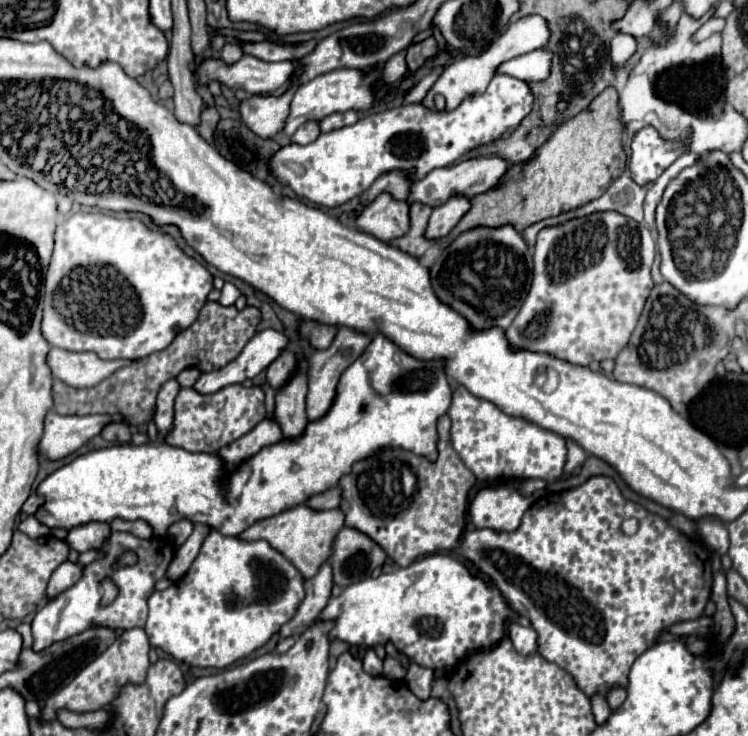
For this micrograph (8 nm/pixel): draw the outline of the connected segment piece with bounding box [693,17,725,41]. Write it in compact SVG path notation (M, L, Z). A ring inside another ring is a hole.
M713 17L713 19L709 19L697 33L695 33L695 41L699 41L699 39L705 39L705 37L709 37L709 35L713 35L713 33L721 33L723 31L723 25L725 25L725 19L721 19L721 17Z

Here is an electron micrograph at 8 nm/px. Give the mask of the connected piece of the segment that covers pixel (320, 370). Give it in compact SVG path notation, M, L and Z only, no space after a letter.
M341 327L333 339L333 343L323 349L323 351L315 351L309 361L307 361L307 381L309 381L309 391L307 391L307 419L313 423L317 419L321 419L323 415L327 415L327 411L331 409L335 395L337 395L337 383L341 373L365 351L365 347L369 345L371 337L357 333L353 329Z

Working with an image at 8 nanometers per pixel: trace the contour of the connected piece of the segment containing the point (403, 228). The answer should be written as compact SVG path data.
M381 193L359 213L355 223L365 233L389 243L409 231L409 205L395 201L389 193Z

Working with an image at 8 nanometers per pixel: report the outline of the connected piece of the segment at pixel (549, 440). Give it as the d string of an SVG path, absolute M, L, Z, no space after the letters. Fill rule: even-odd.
M457 387L449 407L451 417L451 441L463 463L473 471L479 481L525 481L543 479L547 483L557 481L563 475L567 459L565 439L553 431L541 429L519 417L509 417L493 403L471 395L465 387Z

